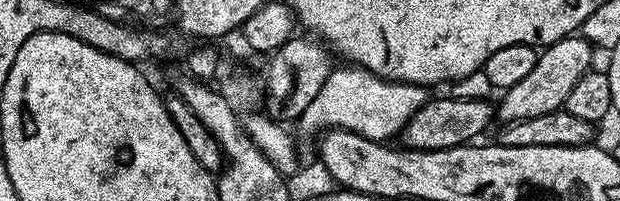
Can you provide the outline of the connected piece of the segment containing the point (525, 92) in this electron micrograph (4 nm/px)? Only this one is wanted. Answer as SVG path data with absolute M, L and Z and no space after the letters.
M569 36L543 47L539 51L534 68L526 75L526 80L518 80L514 88L499 95L499 121L501 118L501 123L511 124L522 120L534 120L534 116L546 116L546 112L561 109L574 84L578 84L578 80L582 80L582 76L593 69L592 53L592 43L587 42L582 36Z

